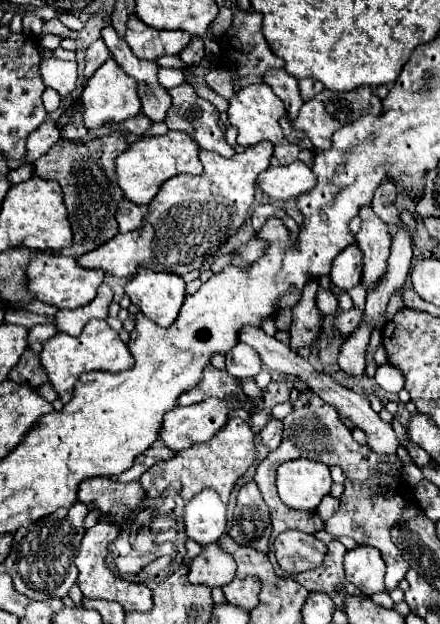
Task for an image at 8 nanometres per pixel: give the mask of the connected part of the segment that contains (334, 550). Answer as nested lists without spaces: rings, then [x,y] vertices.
[[[333,540],[327,548],[327,556],[325,556],[323,564],[319,568],[295,574],[295,580],[301,586],[305,586],[309,592],[329,594],[331,600],[337,604],[337,608],[341,608],[345,594],[361,596],[361,592],[351,582],[345,580],[345,572],[343,572],[345,552],[347,552],[347,548],[339,540]]]

